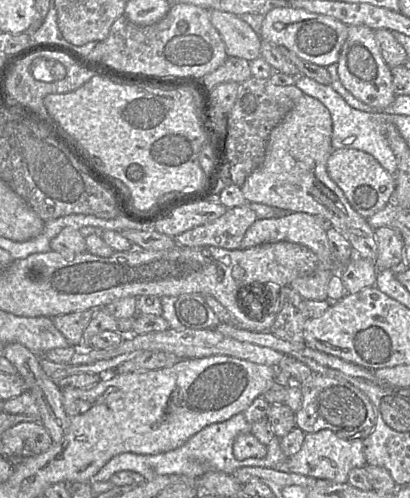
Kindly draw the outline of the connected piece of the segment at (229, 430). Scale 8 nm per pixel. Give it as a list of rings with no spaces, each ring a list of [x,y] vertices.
[[[238,413],[230,419],[206,426],[193,435],[182,446],[156,455],[142,455],[122,453],[110,459],[91,479],[91,482],[106,482],[111,476],[120,471],[132,471],[142,475],[145,481],[151,481],[156,477],[179,474],[191,478],[198,478],[208,471],[218,471],[232,474],[241,467],[274,468],[278,463],[286,461],[287,457],[280,448],[280,439],[275,438],[267,445],[267,454],[264,458],[247,458],[238,460],[233,454],[235,438],[240,434],[251,433],[252,424],[249,423],[244,413]]]

